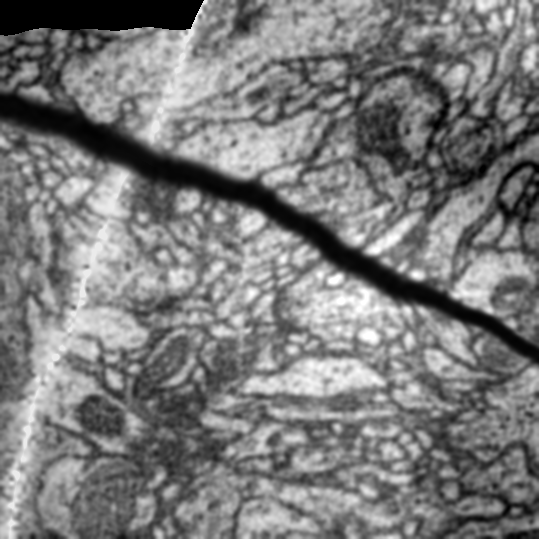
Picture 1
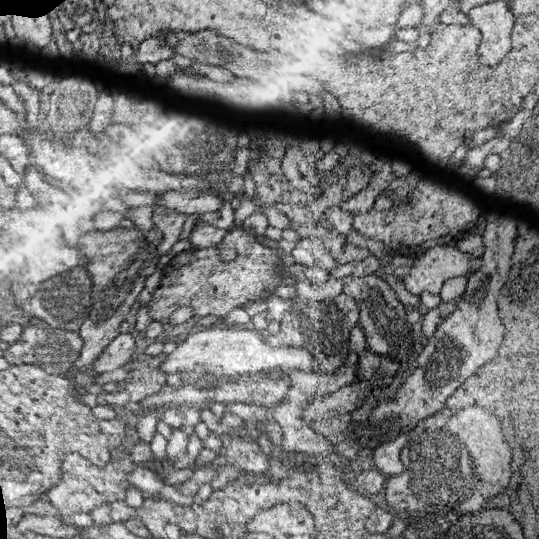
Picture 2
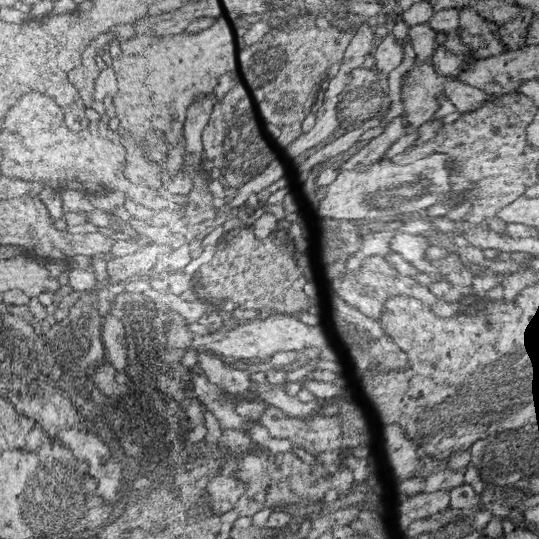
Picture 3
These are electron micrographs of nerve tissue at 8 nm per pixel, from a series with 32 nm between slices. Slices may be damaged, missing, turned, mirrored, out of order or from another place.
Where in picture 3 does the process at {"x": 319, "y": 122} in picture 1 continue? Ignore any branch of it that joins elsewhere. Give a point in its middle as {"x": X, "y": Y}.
{"x": 155, "y": 77}

